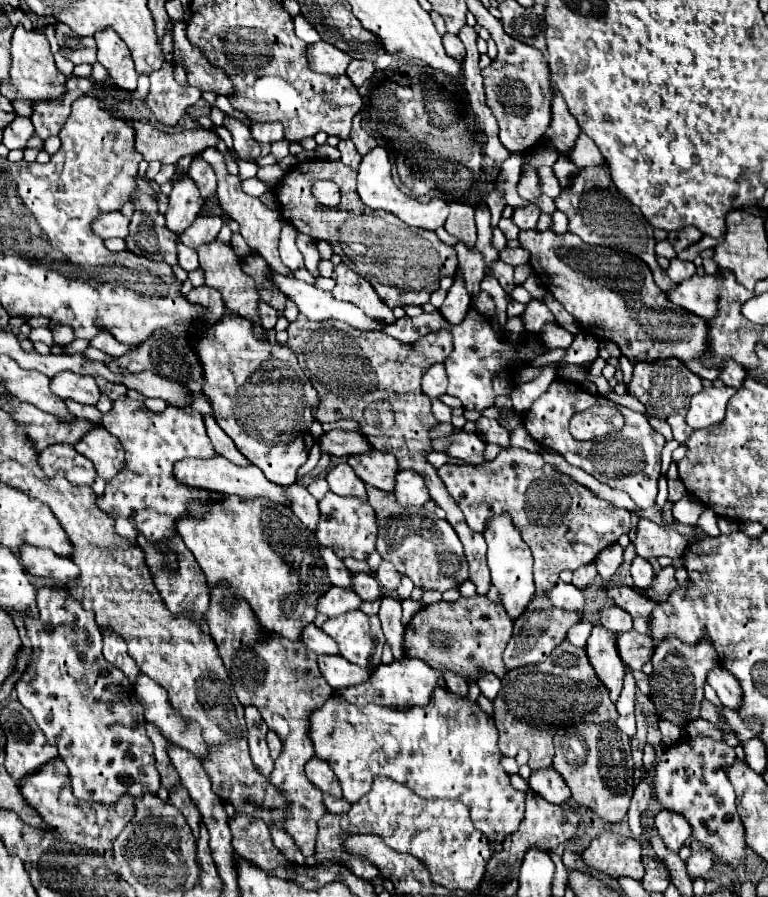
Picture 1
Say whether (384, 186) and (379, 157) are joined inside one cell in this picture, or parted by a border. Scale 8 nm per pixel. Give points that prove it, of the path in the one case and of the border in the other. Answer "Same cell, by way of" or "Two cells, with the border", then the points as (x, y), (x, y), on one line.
Same cell, by way of (377, 174)

